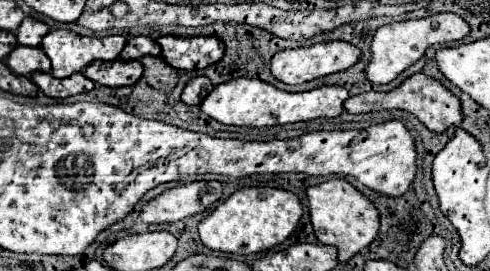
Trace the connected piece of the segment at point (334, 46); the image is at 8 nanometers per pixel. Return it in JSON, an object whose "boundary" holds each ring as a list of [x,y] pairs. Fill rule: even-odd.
{"boundary":[[[329,41],[329,43],[317,43],[311,47],[299,47],[299,49],[285,49],[279,51],[273,59],[271,59],[271,73],[277,81],[289,83],[289,85],[301,85],[307,81],[315,81],[319,77],[325,75],[333,75],[339,71],[349,69],[351,65],[355,65],[361,57],[359,47],[345,43],[345,41]]]}

